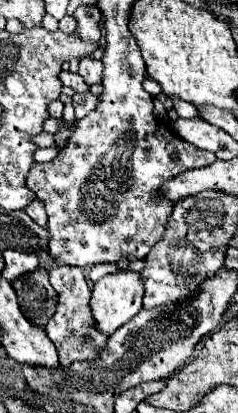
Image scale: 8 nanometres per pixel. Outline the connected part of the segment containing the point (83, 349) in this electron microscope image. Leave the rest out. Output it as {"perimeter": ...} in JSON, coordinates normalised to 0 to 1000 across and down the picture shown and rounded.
{"perimeter":[[[197,603],[164,608],[155,622],[164,622],[164,637],[206,651],[206,680],[214,680],[223,700],[239,705],[239,748],[231,748],[214,777],[197,782],[189,801],[197,801],[197,816],[223,826],[223,835],[248,850],[248,879],[290,884],[290,879],[324,879],[324,874],[416,869],[408,860],[416,860],[416,850],[433,850],[433,840],[450,840],[458,811],[433,811],[399,792],[399,772],[382,772],[382,695],[357,676],[357,656],[340,646],[248,642],[239,627],[214,622],[214,613]]]}

